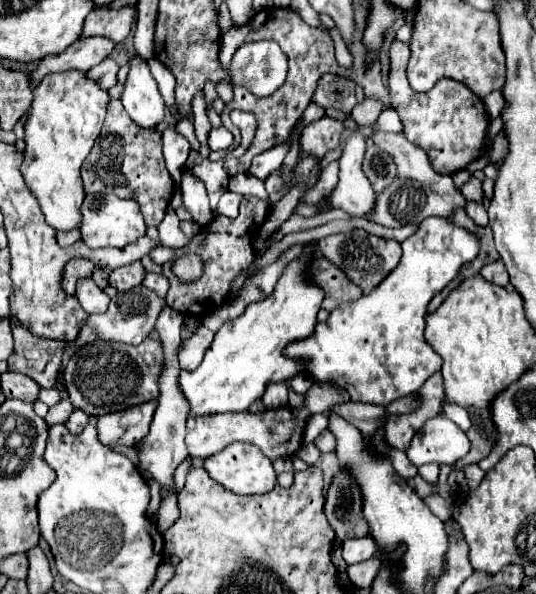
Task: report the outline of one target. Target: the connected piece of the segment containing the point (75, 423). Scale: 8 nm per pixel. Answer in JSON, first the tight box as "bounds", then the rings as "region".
{"bounds":[65,409,89,435],"region":[[[75,409],[75,411],[71,413],[71,417],[67,419],[65,427],[67,427],[71,433],[79,435],[79,431],[83,431],[83,427],[87,427],[87,423],[89,423],[89,417],[87,417],[87,415],[83,415],[83,411]]]}

